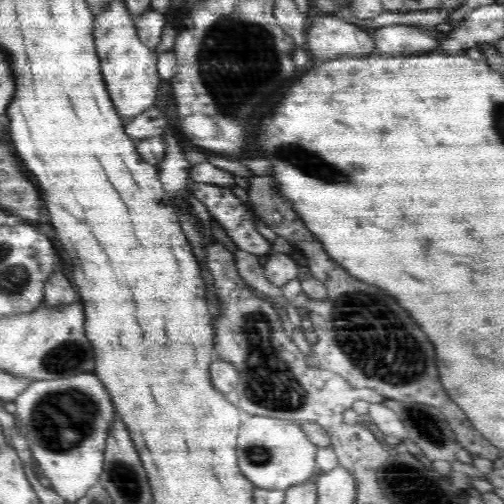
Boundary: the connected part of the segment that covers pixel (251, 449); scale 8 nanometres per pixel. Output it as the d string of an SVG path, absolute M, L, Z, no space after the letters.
M244 413L241 419L243 422L237 436L237 462L242 474L256 487L286 490L315 479L316 445L302 431L300 423Z

